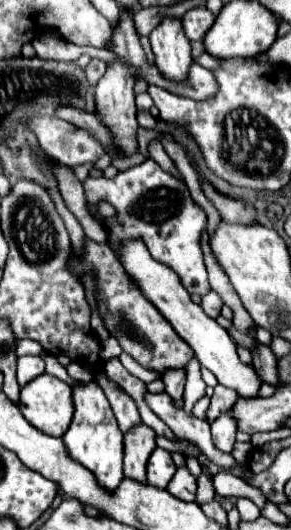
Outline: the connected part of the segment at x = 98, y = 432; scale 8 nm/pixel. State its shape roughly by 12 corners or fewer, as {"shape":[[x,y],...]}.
{"shape":[[95,382],[75,386],[61,440],[105,492],[123,480],[123,432]]}

